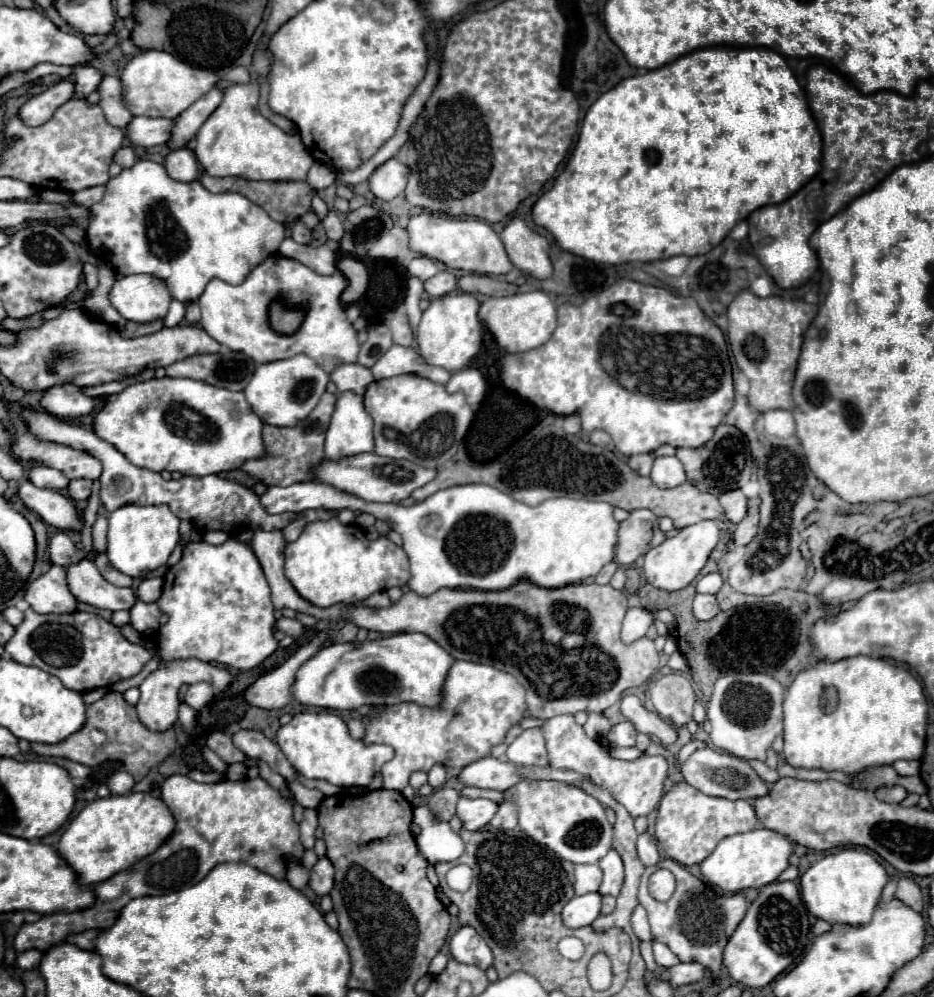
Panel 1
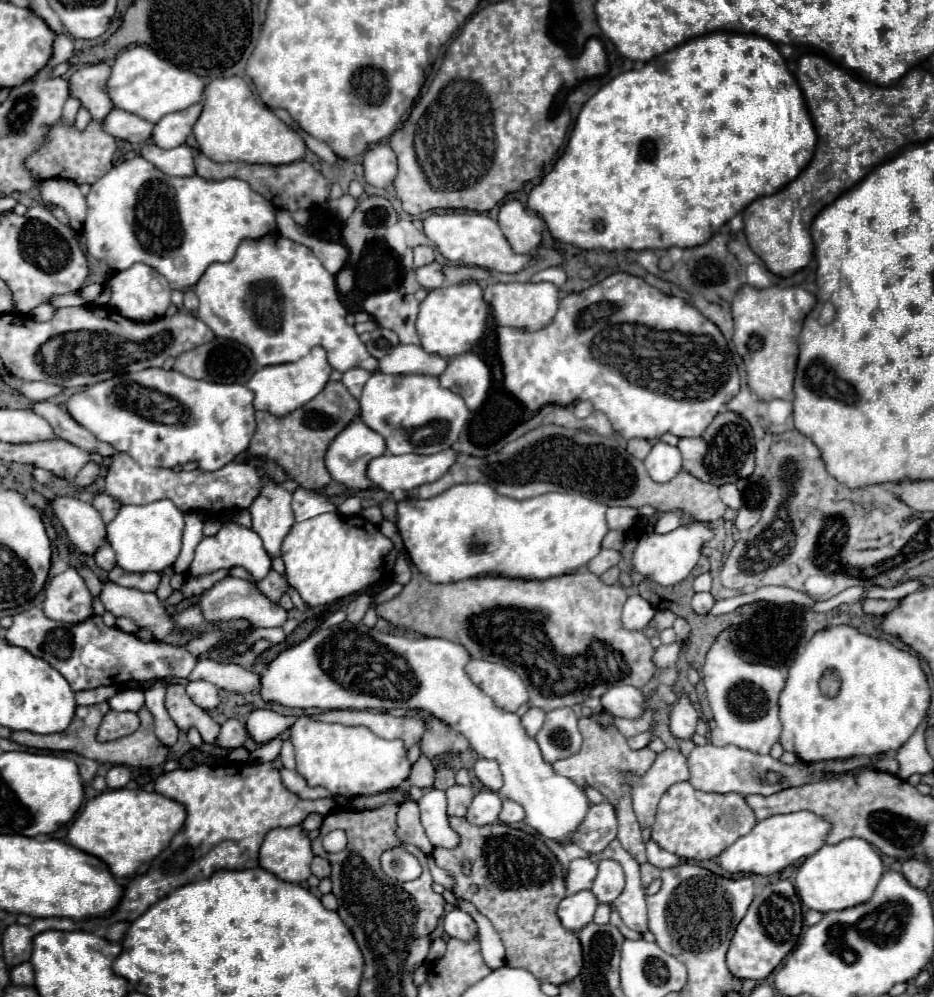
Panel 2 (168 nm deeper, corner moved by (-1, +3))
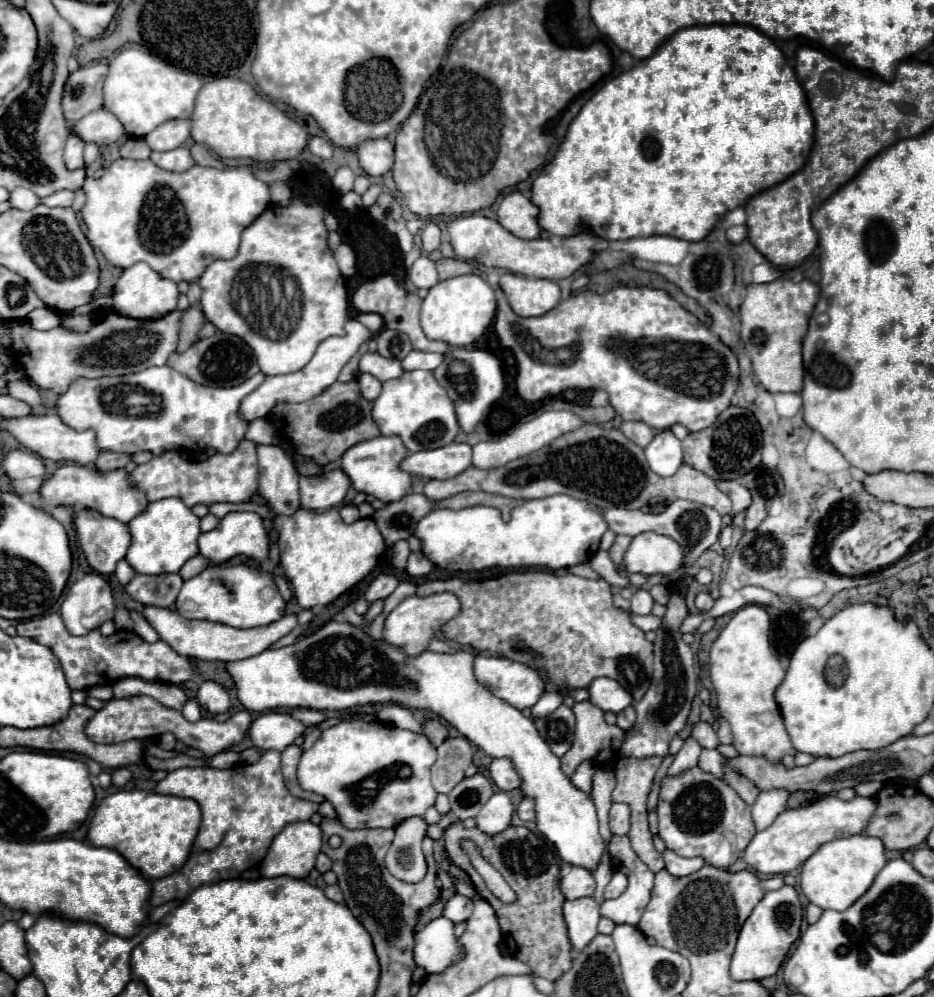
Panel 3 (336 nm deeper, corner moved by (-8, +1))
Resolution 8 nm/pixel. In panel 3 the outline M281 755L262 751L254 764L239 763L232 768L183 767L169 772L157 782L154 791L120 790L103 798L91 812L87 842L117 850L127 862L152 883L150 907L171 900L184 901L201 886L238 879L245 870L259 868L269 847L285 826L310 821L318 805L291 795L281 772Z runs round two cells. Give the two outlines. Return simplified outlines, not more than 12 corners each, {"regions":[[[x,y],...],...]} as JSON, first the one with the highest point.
{"regions":[[[281,755],[183,767],[157,794],[202,821],[186,864],[152,880],[150,907],[259,868],[318,805],[291,795]],[[120,790],[87,842],[152,882],[186,864],[202,821],[192,798]]]}

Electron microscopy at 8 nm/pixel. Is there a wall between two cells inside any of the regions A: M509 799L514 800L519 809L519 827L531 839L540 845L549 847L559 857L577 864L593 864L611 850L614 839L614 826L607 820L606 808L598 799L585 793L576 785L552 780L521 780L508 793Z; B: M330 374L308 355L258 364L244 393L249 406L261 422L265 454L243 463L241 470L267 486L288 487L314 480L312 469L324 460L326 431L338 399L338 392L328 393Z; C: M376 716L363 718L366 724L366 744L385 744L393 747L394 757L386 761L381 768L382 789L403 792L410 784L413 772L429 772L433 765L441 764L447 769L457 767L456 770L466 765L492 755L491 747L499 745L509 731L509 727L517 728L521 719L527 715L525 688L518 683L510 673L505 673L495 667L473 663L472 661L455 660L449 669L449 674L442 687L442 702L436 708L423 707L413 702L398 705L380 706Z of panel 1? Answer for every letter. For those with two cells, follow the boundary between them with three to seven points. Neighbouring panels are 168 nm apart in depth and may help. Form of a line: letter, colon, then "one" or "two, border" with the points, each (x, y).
A: one
B: two, border (325, 391), (315, 406), (295, 424), (290, 426), (274, 426), (267, 422), (264, 423)
C: one

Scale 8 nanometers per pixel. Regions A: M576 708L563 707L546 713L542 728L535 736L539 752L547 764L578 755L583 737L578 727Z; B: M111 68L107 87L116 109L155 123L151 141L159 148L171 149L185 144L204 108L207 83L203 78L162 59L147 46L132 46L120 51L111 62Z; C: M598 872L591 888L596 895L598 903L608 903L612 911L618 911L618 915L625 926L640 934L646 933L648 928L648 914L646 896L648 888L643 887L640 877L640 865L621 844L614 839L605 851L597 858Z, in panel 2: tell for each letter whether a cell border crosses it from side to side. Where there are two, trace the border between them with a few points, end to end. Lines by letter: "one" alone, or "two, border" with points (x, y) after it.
A: one
B: two, border (202, 101), (193, 103), (184, 109), (166, 113), (155, 123)
C: two, border (600, 857), (614, 859), (621, 866), (624, 874), (624, 886), (609, 905)

